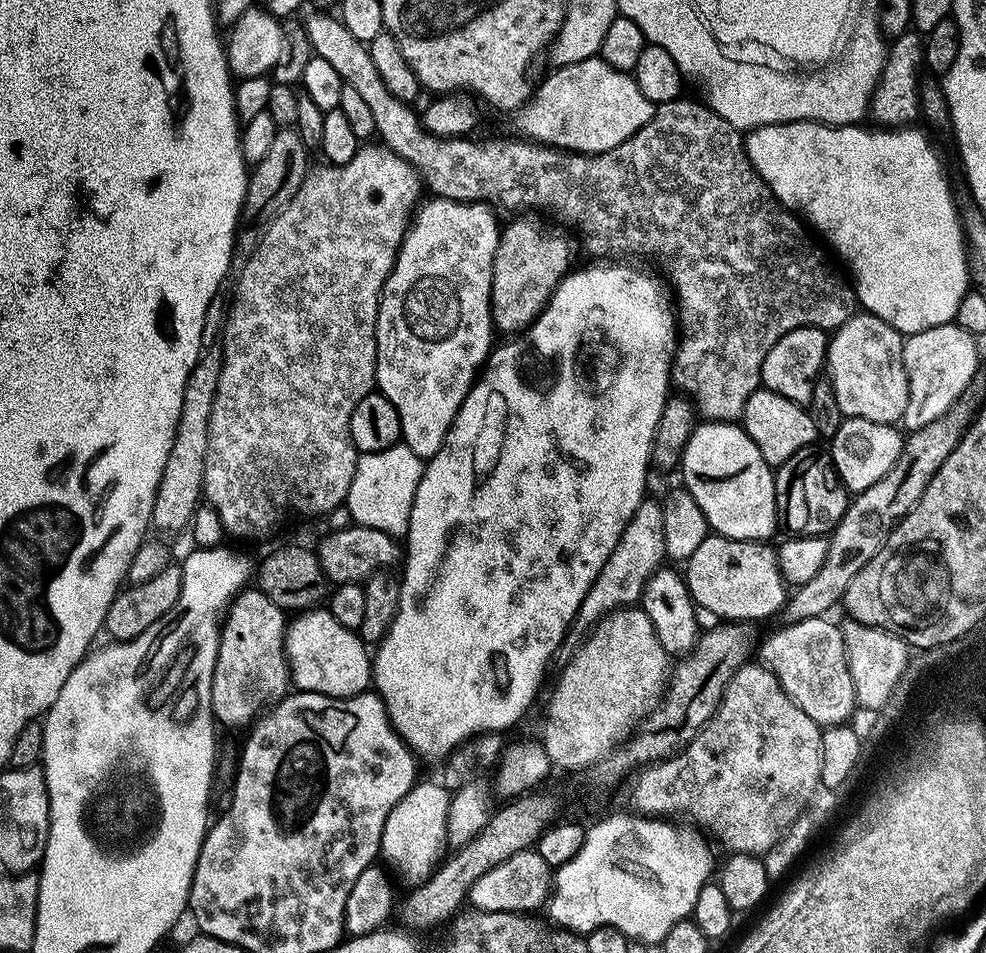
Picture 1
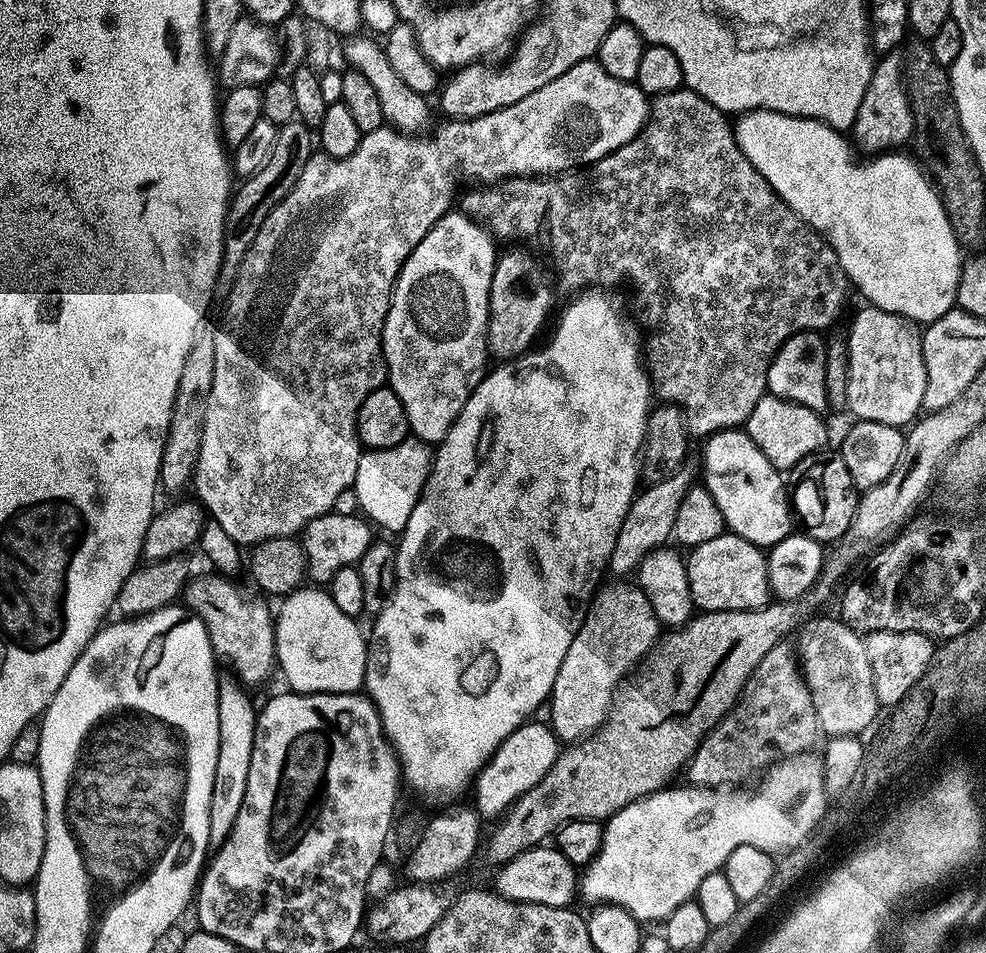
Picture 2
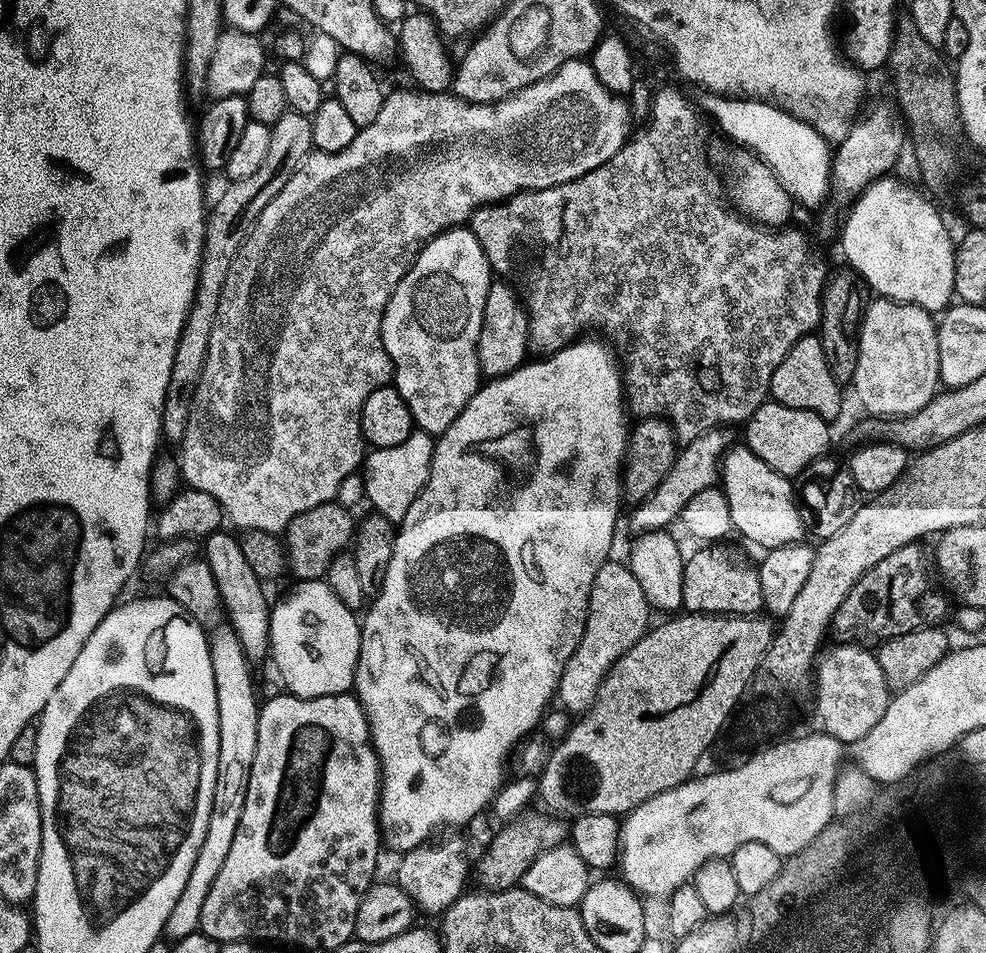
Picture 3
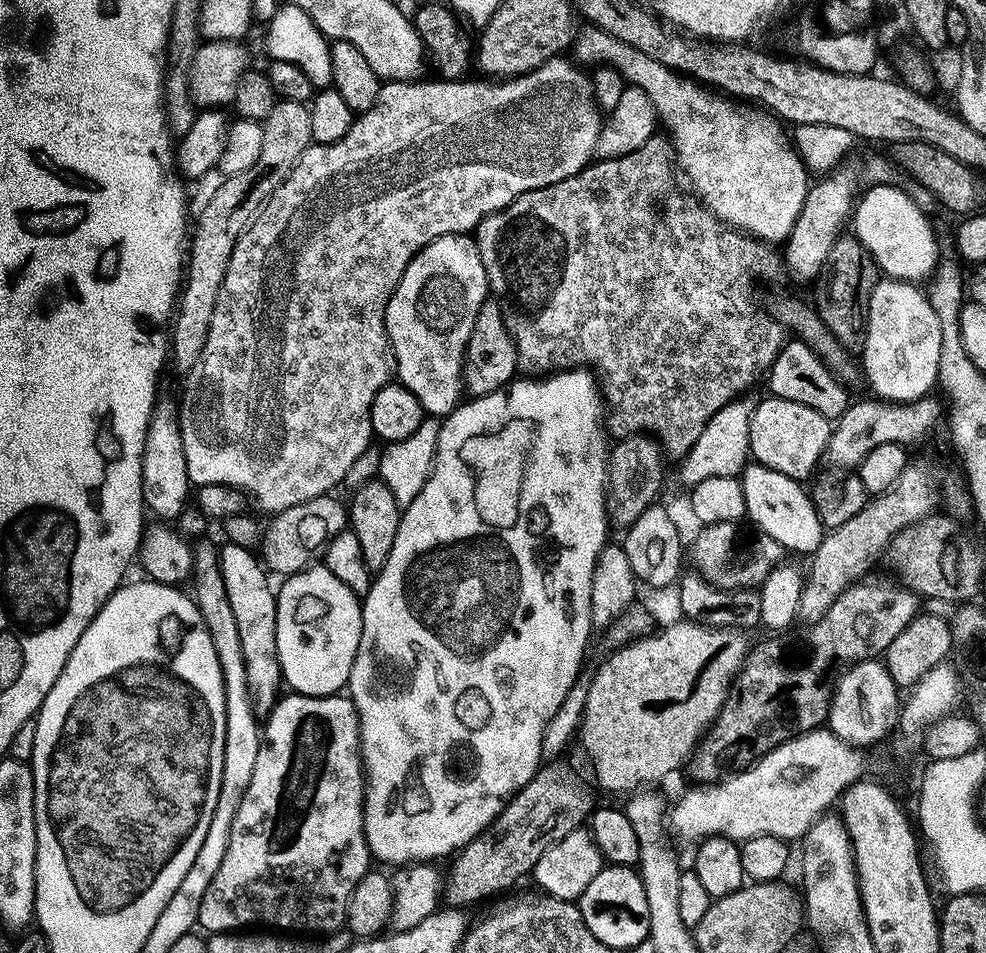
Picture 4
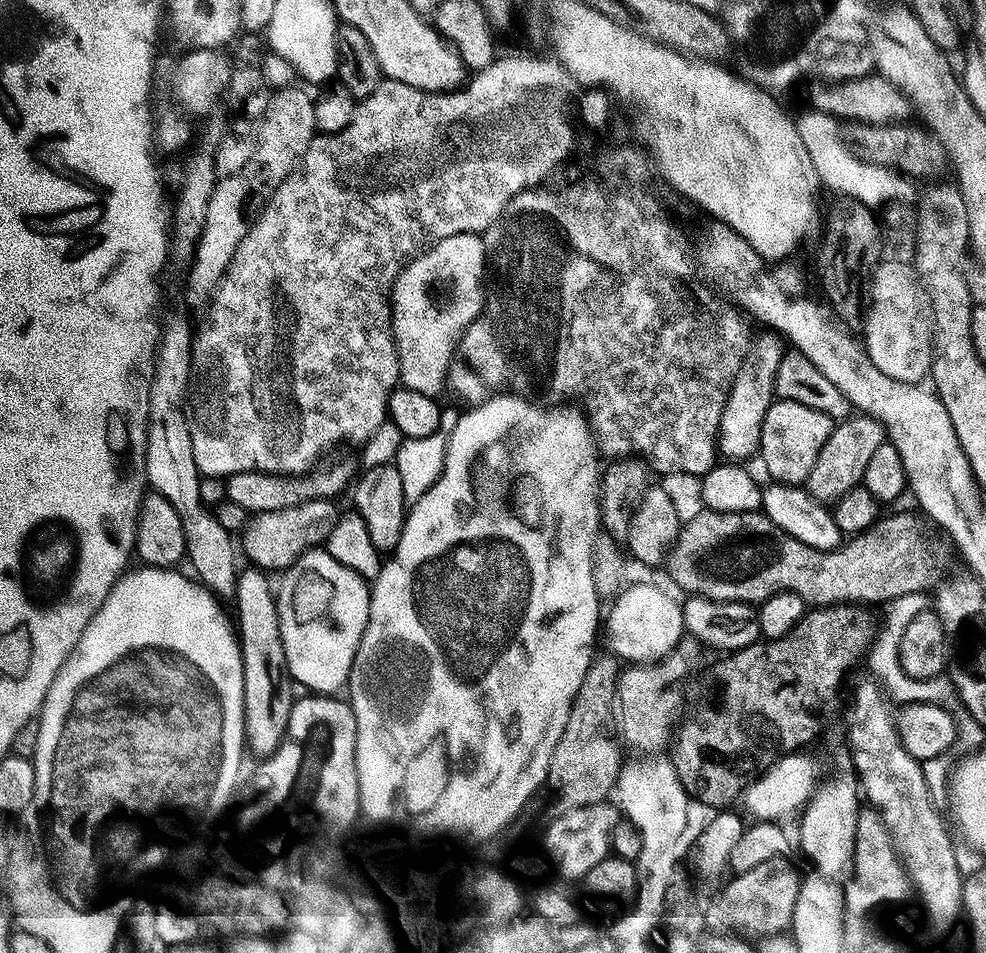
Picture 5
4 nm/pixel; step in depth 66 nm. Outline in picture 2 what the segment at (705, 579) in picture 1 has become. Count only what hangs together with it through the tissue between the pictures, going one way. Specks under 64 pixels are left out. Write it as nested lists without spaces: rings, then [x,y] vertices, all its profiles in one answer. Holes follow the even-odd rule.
[[[727,530],[718,538],[710,538],[710,542],[702,542],[697,548],[687,553],[688,581],[693,605],[705,612],[714,611],[754,611],[767,604],[770,600],[768,586],[768,557],[760,545],[752,544],[746,538],[735,536]]]

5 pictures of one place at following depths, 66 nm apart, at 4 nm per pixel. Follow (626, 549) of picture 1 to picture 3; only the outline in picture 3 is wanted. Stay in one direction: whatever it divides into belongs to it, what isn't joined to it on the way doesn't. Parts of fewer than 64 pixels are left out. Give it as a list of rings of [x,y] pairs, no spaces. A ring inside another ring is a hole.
[[[715,428],[690,443],[683,445],[676,453],[674,466],[670,466],[670,474],[658,482],[658,490],[650,494],[642,503],[635,505],[628,516],[628,528],[632,534],[642,532],[659,532],[667,529],[668,524],[680,520],[680,512],[702,490],[713,487],[717,483],[722,467],[722,457],[730,447],[727,431],[724,428]]]

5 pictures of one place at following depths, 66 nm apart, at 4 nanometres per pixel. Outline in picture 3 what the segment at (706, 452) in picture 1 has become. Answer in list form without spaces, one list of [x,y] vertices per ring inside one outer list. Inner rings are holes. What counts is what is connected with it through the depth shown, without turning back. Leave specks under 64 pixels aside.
[[[736,446],[729,447],[722,457],[719,479],[722,481],[722,491],[726,502],[730,506],[732,527],[737,533],[740,531],[744,535],[743,539],[745,541],[762,542],[762,546],[767,550],[794,544],[805,539],[806,520],[802,515],[797,497],[794,495],[793,481],[789,477],[778,474],[770,466],[766,466],[766,462],[762,462],[762,458],[754,455],[749,448],[746,446],[740,446],[740,448],[736,448]]]

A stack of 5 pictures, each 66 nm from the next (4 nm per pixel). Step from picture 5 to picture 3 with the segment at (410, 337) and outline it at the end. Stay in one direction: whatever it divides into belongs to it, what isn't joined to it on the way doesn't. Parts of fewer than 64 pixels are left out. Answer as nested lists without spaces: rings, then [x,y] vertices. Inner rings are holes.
[[[457,226],[439,232],[424,245],[408,273],[398,282],[382,318],[382,342],[392,359],[394,387],[406,402],[413,425],[436,438],[462,414],[466,402],[482,383],[476,347],[482,330],[482,314],[486,310],[486,294],[494,283],[494,273],[486,254],[474,238],[472,228]]]

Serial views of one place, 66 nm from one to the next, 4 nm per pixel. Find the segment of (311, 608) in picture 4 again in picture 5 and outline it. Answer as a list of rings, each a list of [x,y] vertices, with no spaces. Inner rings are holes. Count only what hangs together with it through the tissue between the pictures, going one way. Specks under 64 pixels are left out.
[[[323,547],[312,548],[302,554],[289,568],[284,569],[279,580],[280,585],[275,585],[274,595],[287,675],[291,679],[293,676],[309,693],[339,693],[339,688],[341,691],[348,683],[350,666],[368,621],[369,585],[364,577],[342,566],[342,562],[334,562]]]

